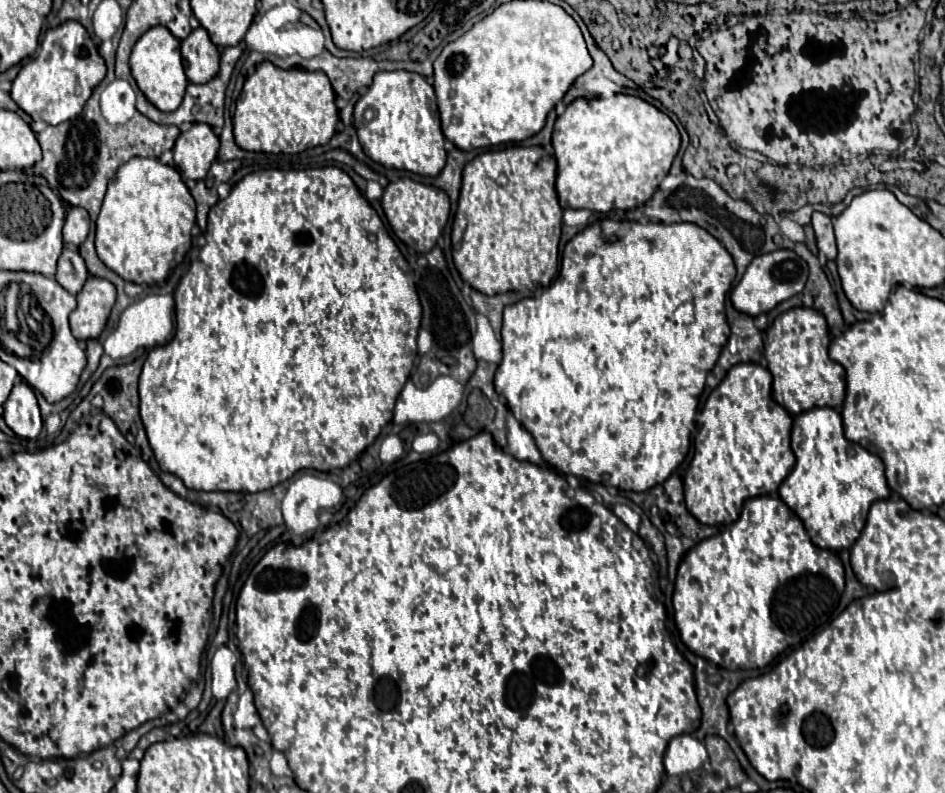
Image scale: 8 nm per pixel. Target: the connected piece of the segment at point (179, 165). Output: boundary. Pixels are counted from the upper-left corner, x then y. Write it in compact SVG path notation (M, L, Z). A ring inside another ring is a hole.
M193 124L187 132L175 140L175 168L191 180L207 176L209 166L215 162L219 150L219 138L209 124Z

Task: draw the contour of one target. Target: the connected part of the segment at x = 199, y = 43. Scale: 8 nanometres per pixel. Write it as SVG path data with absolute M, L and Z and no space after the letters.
M195 28L185 40L181 40L181 56L185 74L195 84L205 84L219 72L219 52L211 42L205 28Z

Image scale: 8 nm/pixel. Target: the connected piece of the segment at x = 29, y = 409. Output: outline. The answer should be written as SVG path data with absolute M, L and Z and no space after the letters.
M17 382L13 386L3 408L5 408L3 418L5 418L7 426L19 438L33 440L39 436L41 426L43 426L41 412L37 406L37 398L35 398L35 394L27 382Z

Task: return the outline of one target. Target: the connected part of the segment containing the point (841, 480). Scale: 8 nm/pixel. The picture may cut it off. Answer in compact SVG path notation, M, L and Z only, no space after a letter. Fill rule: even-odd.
M813 408L795 416L793 432L791 432L791 450L795 454L795 466L791 468L789 476L781 482L778 494L783 502L803 520L805 530L811 542L823 550L843 550L851 548L851 544L859 538L869 506L875 500L885 500L889 496L885 468L879 456L867 452L863 446L849 442L843 436L841 414L833 408Z

